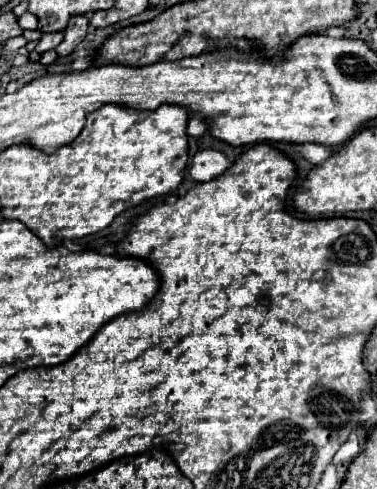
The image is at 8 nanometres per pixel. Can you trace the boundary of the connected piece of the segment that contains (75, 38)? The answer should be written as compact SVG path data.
M74 16L70 18L66 30L64 30L64 40L62 44L56 48L58 56L68 56L74 52L74 48L84 40L88 30L88 18L86 16Z

